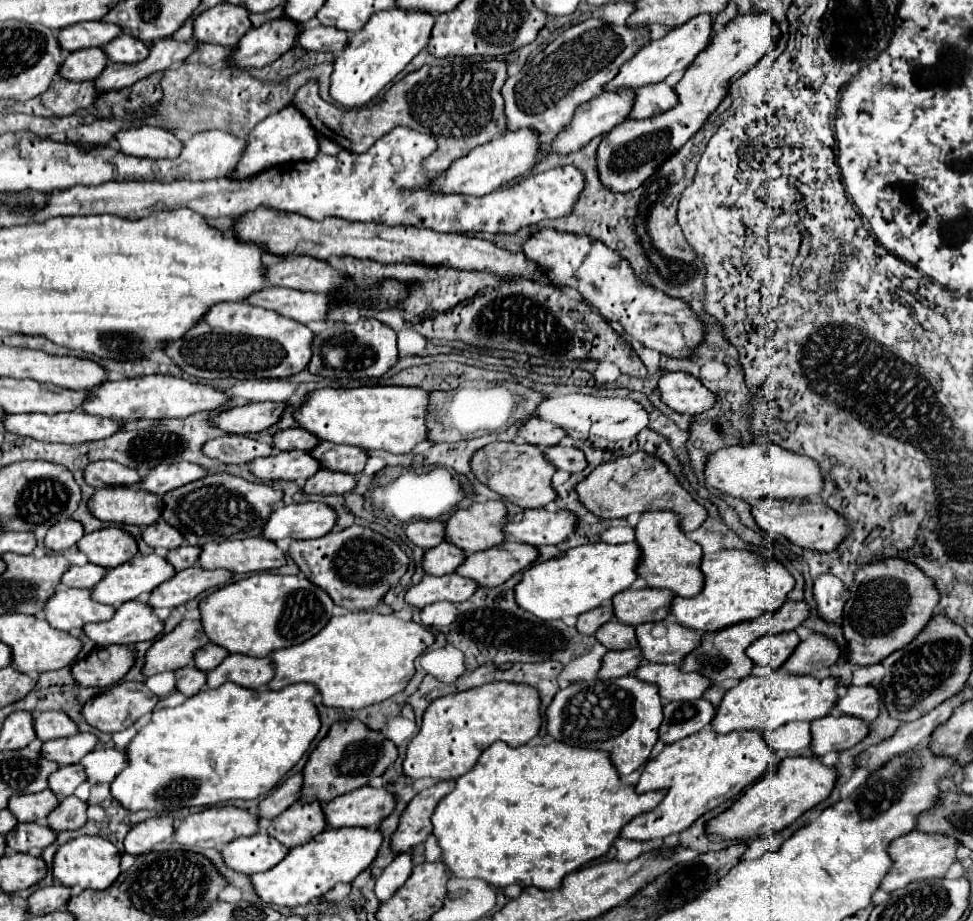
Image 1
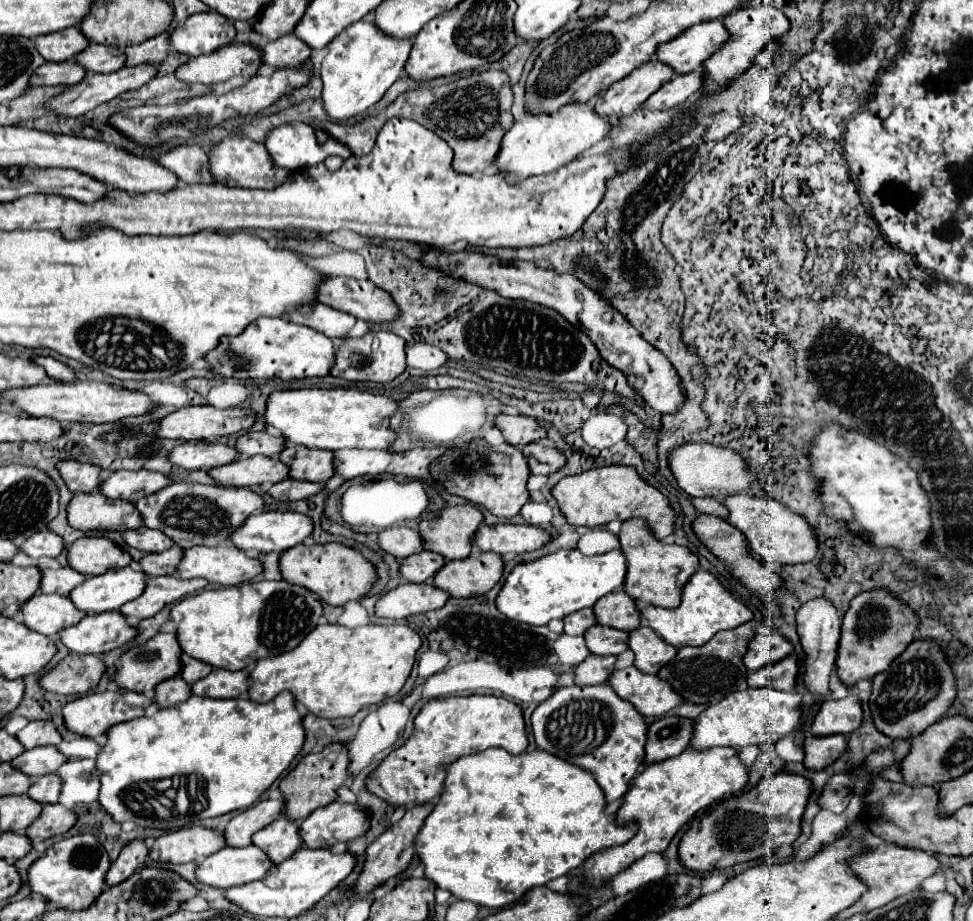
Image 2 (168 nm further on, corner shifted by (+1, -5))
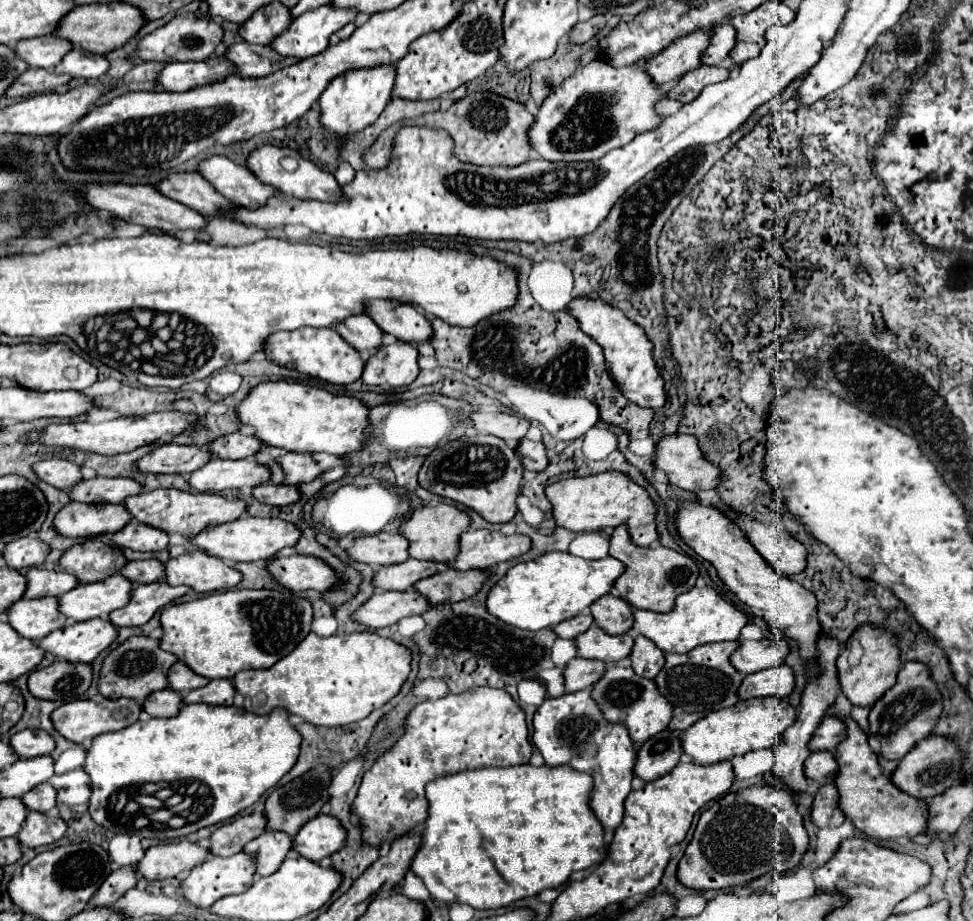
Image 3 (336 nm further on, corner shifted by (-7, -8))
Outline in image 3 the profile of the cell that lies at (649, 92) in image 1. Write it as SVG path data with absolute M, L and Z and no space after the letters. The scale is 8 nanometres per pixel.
M698 67L694 71L688 71L680 83L676 83L670 91L668 91L668 97L674 99L674 101L680 101L680 103L688 103L692 101L696 95L700 95L700 91L706 87L706 85L712 85L712 83L720 83L724 79L728 79L728 69L718 69L718 67Z

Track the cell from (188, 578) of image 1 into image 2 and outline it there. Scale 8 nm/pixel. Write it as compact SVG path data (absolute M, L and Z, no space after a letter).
M176 576L148 578L144 592L132 602L126 602L120 608L120 612L126 616L128 624L136 626L138 622L160 612L166 604L172 604L174 600L180 600L188 594L194 594L202 590L206 584L208 582L204 582L202 578L196 578L196 580L180 580Z

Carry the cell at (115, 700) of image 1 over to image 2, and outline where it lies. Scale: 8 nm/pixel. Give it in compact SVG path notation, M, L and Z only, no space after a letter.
M106 690L106 692L100 692L100 694L88 694L88 696L76 698L74 702L68 702L62 708L62 718L64 718L64 726L70 732L94 738L94 736L104 734L114 724L128 722L136 716L142 716L144 708L148 704L152 704L152 700L146 698L144 694L138 694L138 692L132 692L132 690Z

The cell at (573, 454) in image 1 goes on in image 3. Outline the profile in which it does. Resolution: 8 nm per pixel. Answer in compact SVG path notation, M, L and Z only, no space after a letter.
M522 439L520 445L518 445L518 455L522 459L522 465L524 469L530 469L530 471L542 471L546 465L548 465L548 459L546 459L546 449L544 449L544 443L534 443L530 439Z

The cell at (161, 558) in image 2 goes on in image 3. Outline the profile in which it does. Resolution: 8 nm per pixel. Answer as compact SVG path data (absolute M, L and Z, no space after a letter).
M158 559L128 561L120 573L132 583L154 583L158 579L164 579L164 563Z

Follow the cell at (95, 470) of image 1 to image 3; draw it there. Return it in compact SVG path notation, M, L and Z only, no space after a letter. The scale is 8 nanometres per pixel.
M46 459L34 465L34 471L46 483L58 489L72 489L72 485L80 483L82 467L68 459Z

